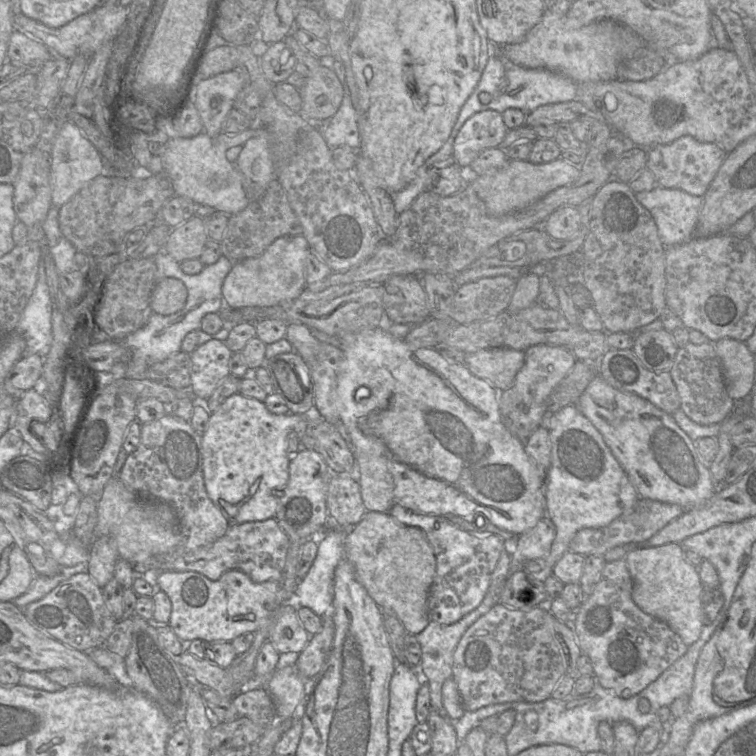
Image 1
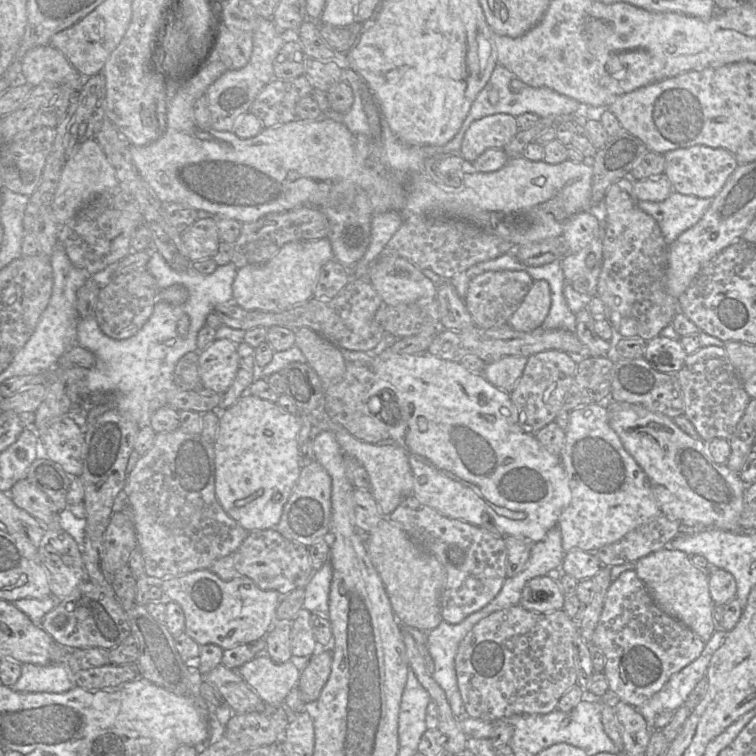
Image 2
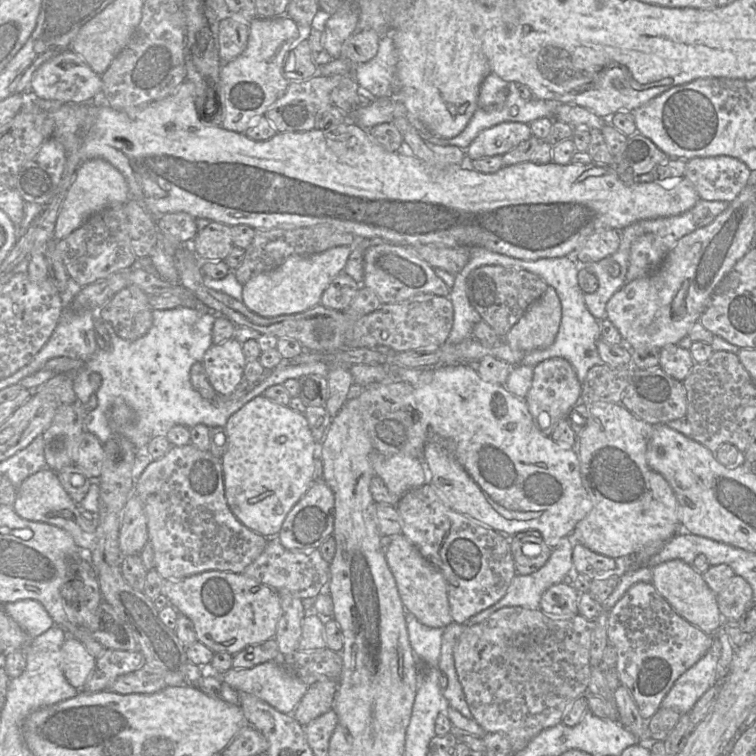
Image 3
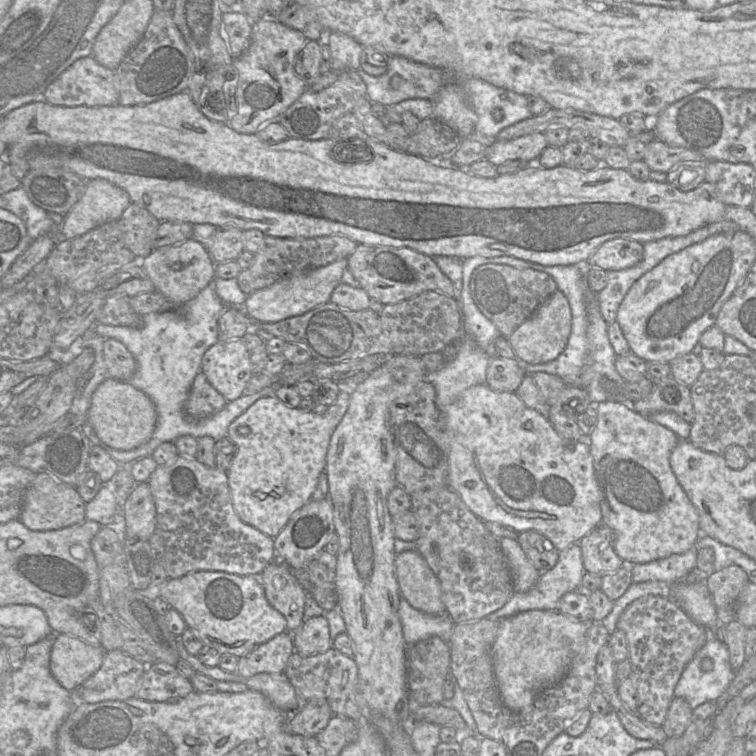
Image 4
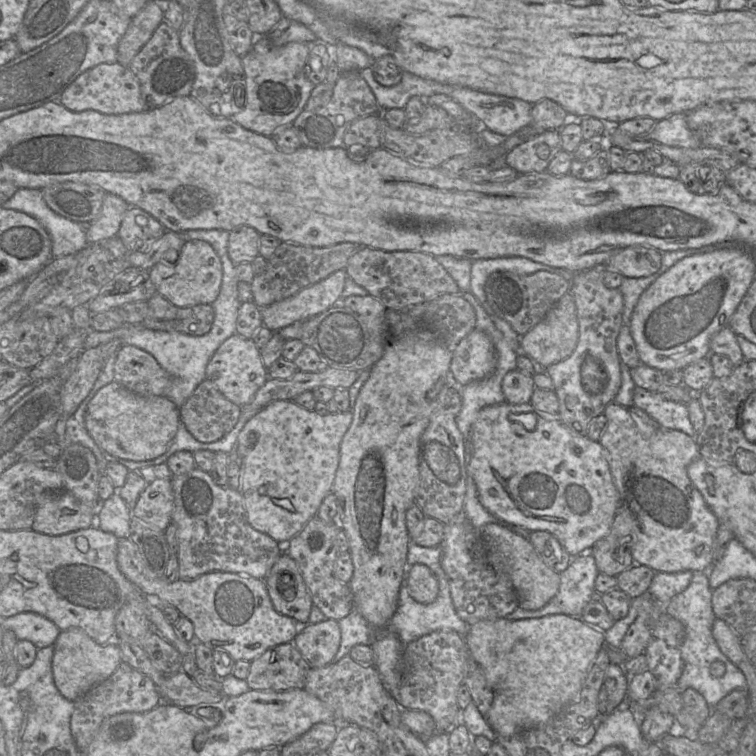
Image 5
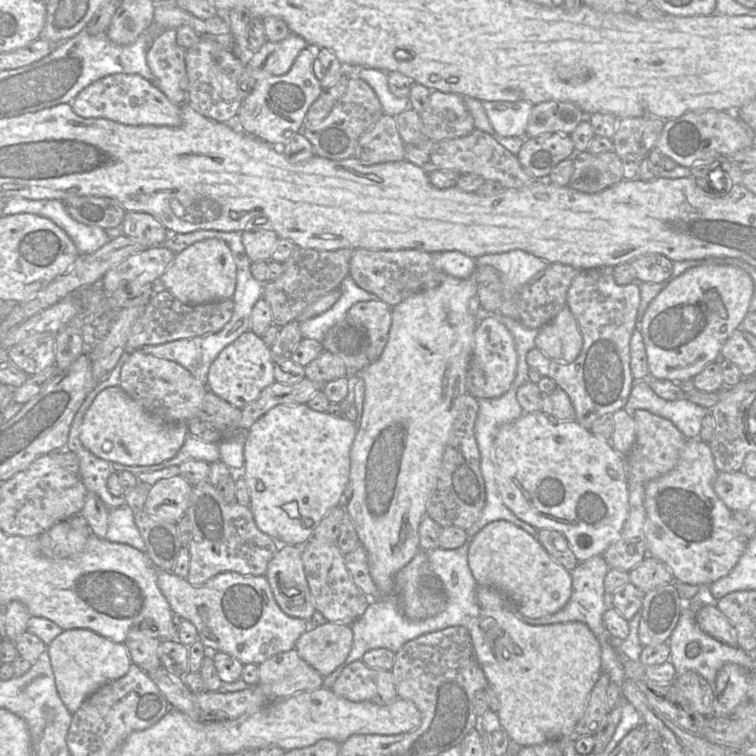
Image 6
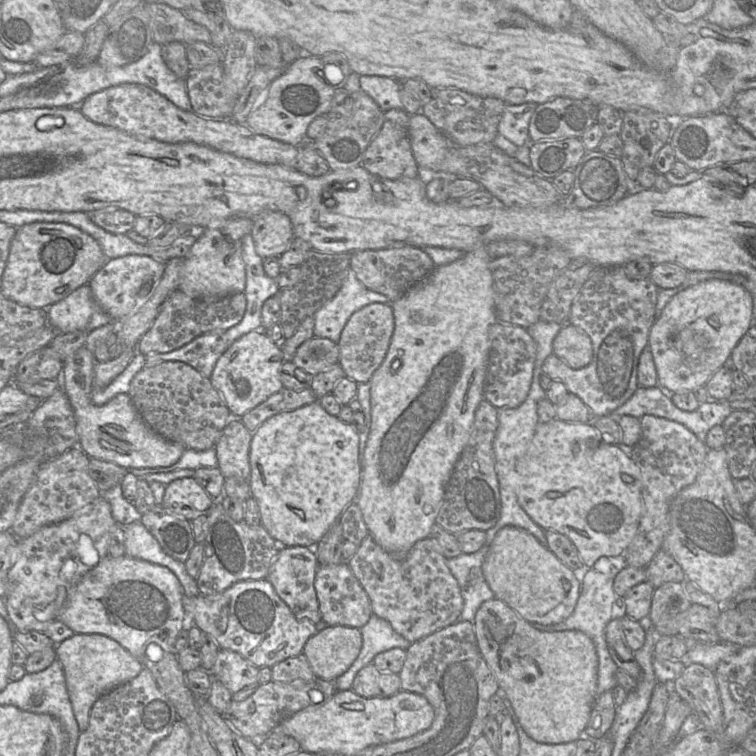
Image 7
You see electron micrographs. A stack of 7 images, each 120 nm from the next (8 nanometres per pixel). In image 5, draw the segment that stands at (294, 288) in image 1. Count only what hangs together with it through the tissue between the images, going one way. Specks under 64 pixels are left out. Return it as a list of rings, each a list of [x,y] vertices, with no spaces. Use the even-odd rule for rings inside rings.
[[[345,269],[337,270],[293,296],[260,307],[263,325],[275,333],[327,310],[341,297],[346,277]]]

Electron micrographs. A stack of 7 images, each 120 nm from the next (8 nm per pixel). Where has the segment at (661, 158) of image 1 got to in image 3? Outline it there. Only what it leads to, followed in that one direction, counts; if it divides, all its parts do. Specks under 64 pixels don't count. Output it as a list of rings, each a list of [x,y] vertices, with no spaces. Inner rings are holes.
[[[725,155],[689,159],[684,173],[699,199],[728,203],[738,196],[750,176],[751,170],[742,161]]]

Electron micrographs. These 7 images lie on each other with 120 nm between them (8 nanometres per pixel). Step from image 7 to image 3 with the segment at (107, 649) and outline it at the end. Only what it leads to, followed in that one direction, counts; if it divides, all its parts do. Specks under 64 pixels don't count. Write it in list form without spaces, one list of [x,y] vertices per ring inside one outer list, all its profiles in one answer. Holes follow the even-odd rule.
[[[69,636],[64,641],[61,652],[67,681],[77,690],[81,690],[93,671],[97,659],[79,640]]]

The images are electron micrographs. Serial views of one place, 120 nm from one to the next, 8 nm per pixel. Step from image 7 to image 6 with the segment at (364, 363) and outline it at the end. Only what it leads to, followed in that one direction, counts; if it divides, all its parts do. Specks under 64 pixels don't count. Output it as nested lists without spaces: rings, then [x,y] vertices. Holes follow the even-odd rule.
[[[382,300],[360,301],[350,307],[346,317],[365,328],[369,338],[367,357],[370,363],[377,360],[388,342],[392,307]]]

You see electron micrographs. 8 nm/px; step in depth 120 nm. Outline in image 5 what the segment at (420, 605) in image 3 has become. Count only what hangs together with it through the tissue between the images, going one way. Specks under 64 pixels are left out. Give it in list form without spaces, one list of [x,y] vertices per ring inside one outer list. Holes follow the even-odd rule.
[[[423,564],[408,567],[405,584],[410,596],[422,604],[432,603],[438,596],[439,586],[435,574]]]

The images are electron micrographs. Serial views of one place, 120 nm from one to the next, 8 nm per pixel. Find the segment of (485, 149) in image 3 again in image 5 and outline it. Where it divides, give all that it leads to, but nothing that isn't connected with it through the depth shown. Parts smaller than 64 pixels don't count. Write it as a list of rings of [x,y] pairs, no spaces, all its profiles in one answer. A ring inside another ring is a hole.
[[[547,130],[514,147],[505,155],[505,163],[516,170],[518,175],[544,172],[561,150],[559,131]]]

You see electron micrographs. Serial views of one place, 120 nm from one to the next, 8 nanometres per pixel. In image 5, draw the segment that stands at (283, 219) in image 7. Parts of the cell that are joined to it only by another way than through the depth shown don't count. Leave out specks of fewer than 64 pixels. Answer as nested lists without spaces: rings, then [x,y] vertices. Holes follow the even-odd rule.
[[[250,226],[229,231],[228,256],[234,265],[251,263],[259,255],[260,233]]]

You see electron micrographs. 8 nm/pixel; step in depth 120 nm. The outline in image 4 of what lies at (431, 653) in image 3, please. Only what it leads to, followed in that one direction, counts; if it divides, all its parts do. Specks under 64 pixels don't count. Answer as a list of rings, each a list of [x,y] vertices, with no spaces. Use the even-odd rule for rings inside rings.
[[[403,597],[400,599],[398,613],[403,638],[408,646],[433,636],[438,636],[446,642],[450,641],[455,623],[447,613],[423,613],[413,608]]]

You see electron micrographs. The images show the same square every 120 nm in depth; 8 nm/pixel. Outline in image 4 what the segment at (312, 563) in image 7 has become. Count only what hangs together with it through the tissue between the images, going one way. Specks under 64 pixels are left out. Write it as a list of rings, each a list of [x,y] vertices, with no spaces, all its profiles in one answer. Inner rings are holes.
[[[278,557],[267,565],[259,579],[269,604],[287,621],[285,632],[292,635],[304,622],[307,592],[293,570]]]

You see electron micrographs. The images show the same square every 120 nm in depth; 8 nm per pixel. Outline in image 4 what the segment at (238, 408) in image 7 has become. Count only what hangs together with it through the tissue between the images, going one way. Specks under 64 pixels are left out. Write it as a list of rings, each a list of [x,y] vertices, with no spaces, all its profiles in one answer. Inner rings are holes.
[[[230,339],[217,341],[202,357],[201,371],[227,402],[244,394],[253,375],[250,354],[243,339]]]

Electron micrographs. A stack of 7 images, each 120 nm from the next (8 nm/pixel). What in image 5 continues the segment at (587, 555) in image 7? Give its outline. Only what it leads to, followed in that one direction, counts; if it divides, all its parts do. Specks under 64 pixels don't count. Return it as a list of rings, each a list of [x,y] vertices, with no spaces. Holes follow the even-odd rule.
[[[505,401],[479,410],[471,425],[467,472],[476,485],[481,504],[501,523],[522,526],[530,531],[548,531],[573,557],[583,552],[592,554],[594,543],[610,531],[621,502],[599,441],[573,431],[557,416],[540,413],[529,403]]]

